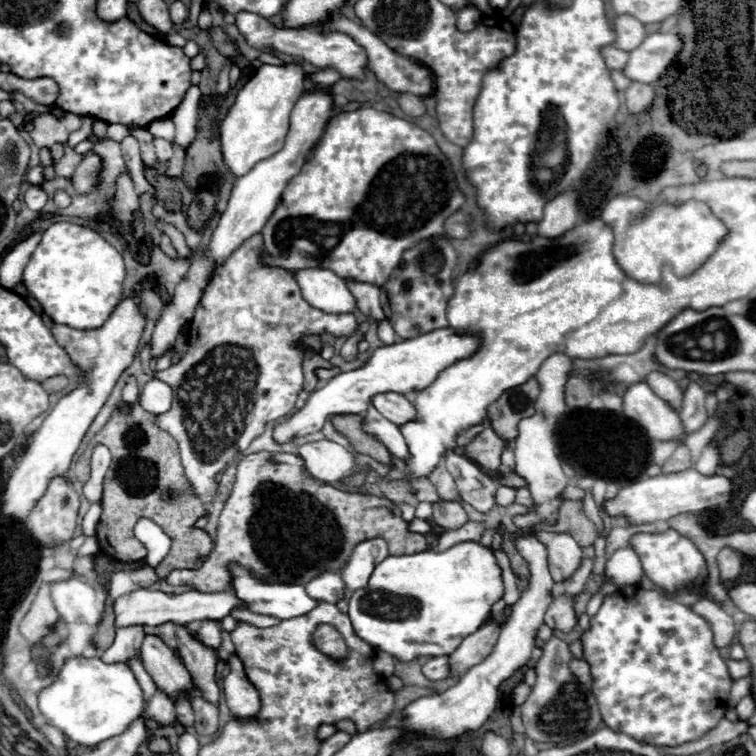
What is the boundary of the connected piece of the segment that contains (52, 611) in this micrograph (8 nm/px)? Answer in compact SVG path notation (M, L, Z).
M43 584L35 602L33 602L33 606L31 606L31 610L23 618L19 630L29 644L39 644L51 632L51 628L57 624L59 618L61 616L59 616L57 608L51 600L49 586Z

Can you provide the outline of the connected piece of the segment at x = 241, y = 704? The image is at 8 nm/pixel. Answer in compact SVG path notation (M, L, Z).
M233 654L227 660L229 674L223 678L223 694L235 718L253 718L259 712L259 694L247 680L241 660Z

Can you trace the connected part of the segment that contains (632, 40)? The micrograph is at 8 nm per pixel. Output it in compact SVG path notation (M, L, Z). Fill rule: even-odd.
M617 16L613 20L613 26L615 26L615 32L617 32L615 46L623 48L625 52L635 50L647 36L645 26L639 24L639 20L635 20L633 16Z

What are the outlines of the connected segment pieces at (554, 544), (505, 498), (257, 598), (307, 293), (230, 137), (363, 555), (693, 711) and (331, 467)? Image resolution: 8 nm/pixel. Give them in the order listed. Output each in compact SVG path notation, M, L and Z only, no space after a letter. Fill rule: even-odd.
M537 532L537 538L549 550L549 570L555 582L565 582L581 566L585 554L571 534Z
M501 486L495 494L495 502L499 506L509 506L513 504L513 500L515 500L515 488L509 488L509 486Z
M233 564L233 592L257 614L275 616L281 620L309 614L319 602L311 598L299 584L263 584L253 578L243 566Z
M307 268L295 274L303 298L317 310L327 314L353 314L357 310L355 296L345 280L325 268Z
M287 62L283 66L263 64L237 92L235 104L229 108L221 124L223 160L235 176L247 174L259 160L265 160L283 148L289 132L289 114L297 98L305 92L303 62Z
M383 538L365 540L363 544L355 546L355 552L351 554L351 560L347 562L347 568L341 572L345 586L355 592L361 588L367 588L367 582L375 570L377 564L381 564L389 556L387 542Z
M639 586L619 588L605 596L599 612L591 618L591 628L583 632L583 644L585 660L589 662L593 676L593 696L597 698L603 722L611 730L655 746L677 746L701 738L725 716L733 680L727 672L725 660L713 644L711 628L707 620L671 596ZM667 662L679 670L679 676L673 682L665 676Z
M329 440L309 442L299 446L297 452L305 458L307 470L317 480L343 486L343 480L357 472L355 456L335 442Z

